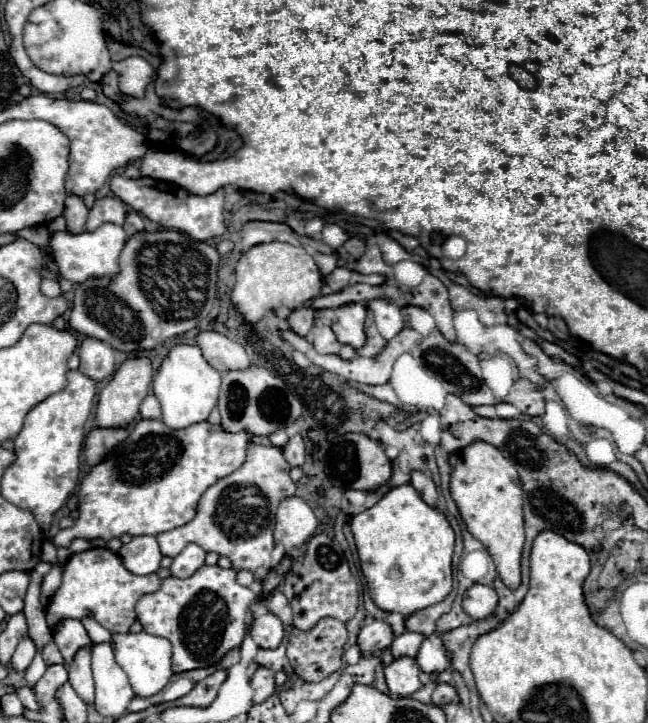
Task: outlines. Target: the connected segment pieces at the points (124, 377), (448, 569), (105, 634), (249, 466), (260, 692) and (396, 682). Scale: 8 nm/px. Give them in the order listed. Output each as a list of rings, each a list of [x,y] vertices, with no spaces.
[[[146,356],[128,358],[120,364],[120,368],[114,372],[112,380],[100,390],[98,396],[98,410],[96,410],[96,426],[128,426],[136,414],[142,398],[148,394],[152,384],[152,362]]]
[[[412,484],[388,490],[372,508],[356,514],[350,528],[370,596],[382,610],[410,616],[440,602],[452,590],[454,530],[448,518],[426,504]]]
[[[86,616],[86,620],[80,620],[90,636],[90,640],[96,644],[96,642],[110,642],[110,632],[106,628],[102,628],[96,620],[90,620],[90,616]]]
[[[250,442],[246,462],[230,476],[224,476],[216,484],[212,484],[200,496],[196,516],[184,526],[158,534],[156,540],[162,554],[170,558],[180,554],[186,544],[194,542],[206,552],[226,556],[232,562],[232,570],[236,572],[256,572],[260,566],[270,568],[270,552],[274,548],[274,514],[280,500],[292,496],[294,492],[296,484],[290,478],[290,464],[282,456],[282,450],[276,446]]]
[[[258,668],[250,680],[250,686],[254,690],[254,702],[264,702],[276,692],[274,672],[268,668]]]
[[[410,656],[394,658],[390,664],[384,666],[386,684],[388,684],[390,692],[396,696],[410,696],[412,692],[416,692],[422,686],[418,680],[418,672],[420,672],[420,668],[418,668],[416,660]]]

